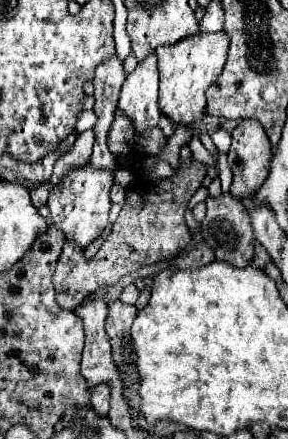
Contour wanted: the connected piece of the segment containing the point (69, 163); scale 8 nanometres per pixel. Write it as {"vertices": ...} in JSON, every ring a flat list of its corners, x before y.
{"vertices":[[92,130,80,132,74,146,72,146,72,150,68,150,66,154,62,154,56,160,50,184,56,186,58,182,62,182,62,174,66,174,66,170,74,170,74,166,86,166,86,162,90,162,92,144,94,144,94,132]]}

